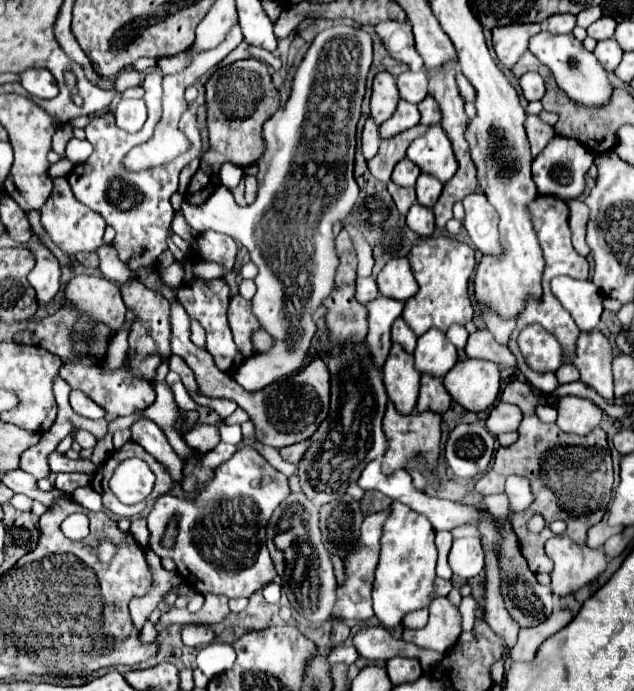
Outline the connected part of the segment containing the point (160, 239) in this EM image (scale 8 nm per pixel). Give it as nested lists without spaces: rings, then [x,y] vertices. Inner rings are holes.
[[[151,71],[145,75],[145,81],[143,81],[145,97],[143,99],[147,103],[149,117],[141,131],[125,133],[123,129],[119,129],[115,125],[113,113],[93,117],[89,121],[89,125],[85,127],[85,135],[87,135],[87,141],[93,145],[93,153],[89,155],[89,159],[85,163],[75,165],[71,169],[71,173],[67,175],[75,197],[81,203],[85,203],[87,207],[91,207],[93,211],[97,211],[99,215],[103,215],[107,225],[111,225],[117,231],[117,235],[113,239],[113,247],[117,249],[119,259],[123,263],[127,263],[133,273],[137,273],[137,269],[141,265],[155,265],[159,253],[163,253],[167,249],[165,239],[171,229],[171,221],[175,217],[175,211],[173,211],[169,199],[177,191],[177,181],[179,181],[181,169],[189,161],[193,161],[201,155],[201,135],[197,129],[197,117],[191,111],[185,111],[185,115],[181,117],[179,131],[189,139],[189,143],[191,143],[189,151],[181,153],[177,159],[173,159],[165,165],[143,169],[143,171],[129,171],[123,165],[125,155],[135,145],[141,145],[153,137],[153,129],[161,119],[161,93],[163,93],[161,81],[163,81],[163,77],[159,71]]]

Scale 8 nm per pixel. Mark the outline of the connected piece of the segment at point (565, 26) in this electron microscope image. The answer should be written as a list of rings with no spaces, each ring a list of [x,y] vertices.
[[[553,15],[547,19],[547,31],[549,33],[571,33],[575,27],[573,15]]]

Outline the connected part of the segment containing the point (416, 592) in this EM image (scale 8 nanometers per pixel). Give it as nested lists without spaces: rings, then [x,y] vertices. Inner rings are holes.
[[[393,501],[389,507],[389,515],[383,523],[381,559],[375,571],[375,583],[371,591],[375,617],[385,627],[397,627],[405,613],[415,611],[417,607],[425,607],[429,603],[429,595],[433,591],[433,579],[435,579],[435,561],[437,561],[435,529],[429,523],[429,519],[421,513],[415,513],[411,507]],[[393,533],[403,533],[403,537],[399,539],[399,535]]]

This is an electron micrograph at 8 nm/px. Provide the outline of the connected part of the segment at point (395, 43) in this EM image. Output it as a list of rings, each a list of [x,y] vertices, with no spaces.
[[[381,21],[375,25],[375,33],[381,37],[389,55],[397,61],[403,61],[411,71],[423,69],[423,59],[415,49],[411,25],[397,21]]]

